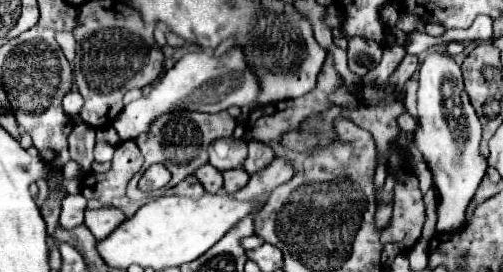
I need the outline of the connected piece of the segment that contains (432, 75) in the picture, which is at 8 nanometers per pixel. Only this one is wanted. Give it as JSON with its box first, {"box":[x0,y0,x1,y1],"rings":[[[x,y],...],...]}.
{"box":[415,50,487,232],"rings":[[[429,50],[419,68],[417,94],[421,128],[415,132],[415,146],[429,164],[433,172],[433,184],[439,194],[437,230],[455,232],[465,224],[465,208],[487,170],[487,160],[479,152],[481,124],[467,98],[467,92],[463,90],[461,66],[455,62],[455,56]]]}

